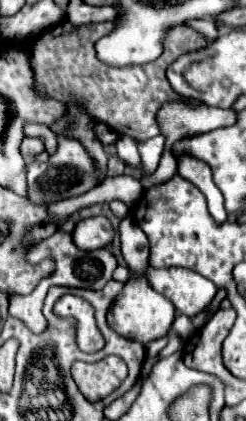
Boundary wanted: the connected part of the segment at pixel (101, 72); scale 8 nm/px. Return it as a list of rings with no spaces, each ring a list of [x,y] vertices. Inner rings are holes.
[[[61,21],[53,27],[53,31],[37,35],[35,39],[29,41],[27,47],[35,79],[41,91],[63,103],[69,101],[69,97],[79,99],[87,107],[89,115],[107,123],[119,135],[127,135],[135,141],[147,141],[161,133],[161,129],[157,127],[157,107],[161,107],[161,103],[167,103],[169,99],[185,99],[183,95],[177,95],[169,85],[165,77],[167,67],[181,55],[207,47],[207,41],[203,35],[189,29],[187,25],[169,27],[163,43],[163,53],[153,63],[109,67],[95,57],[93,45],[113,27],[115,27],[113,21],[83,27],[73,27],[69,25],[69,21]]]

